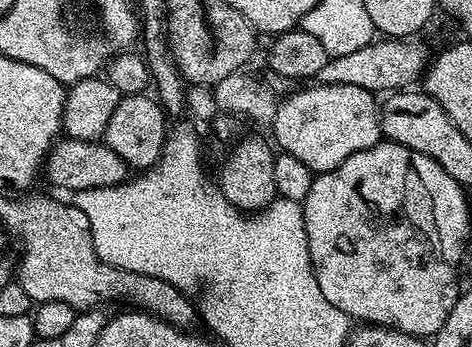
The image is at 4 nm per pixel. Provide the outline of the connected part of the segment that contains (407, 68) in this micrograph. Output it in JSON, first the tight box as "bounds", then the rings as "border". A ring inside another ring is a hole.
{"bounds":[317,38,429,92],"border":[[[402,38],[376,40],[365,48],[357,48],[357,52],[331,58],[325,64],[325,68],[321,68],[317,79],[318,85],[353,84],[357,88],[365,88],[372,92],[380,92],[379,90],[398,92],[404,88],[414,87],[429,66],[429,54],[427,58],[426,48],[415,41],[419,40]]]}

